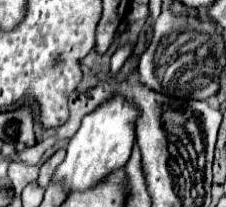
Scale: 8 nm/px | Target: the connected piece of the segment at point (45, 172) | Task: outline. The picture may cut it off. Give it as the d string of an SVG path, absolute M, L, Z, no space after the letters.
M58 149L48 161L42 163L42 167L40 167L40 175L38 175L38 183L40 183L42 187L48 187L50 179L52 179L52 169L56 169L56 165L64 159L64 155L66 155L66 149Z

